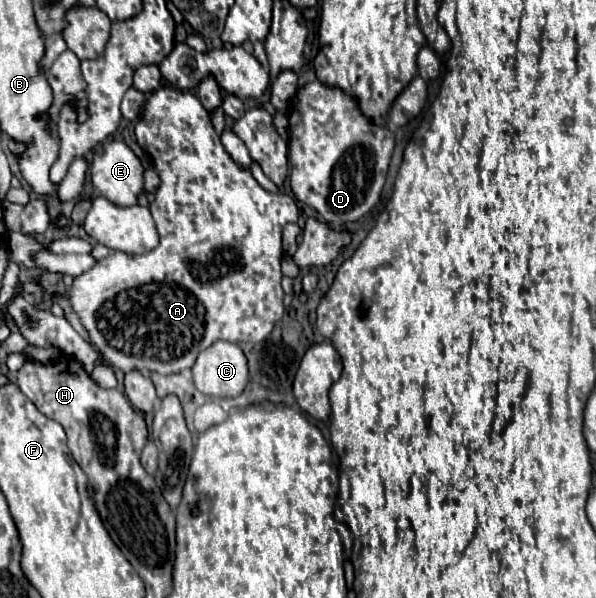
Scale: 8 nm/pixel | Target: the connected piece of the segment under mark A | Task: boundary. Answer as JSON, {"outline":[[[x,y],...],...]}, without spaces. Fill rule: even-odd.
{"outline":[[[163,86],[159,90],[155,90],[147,102],[145,102],[145,110],[143,116],[139,118],[137,126],[135,126],[135,136],[139,146],[149,152],[152,162],[155,162],[155,170],[161,178],[161,186],[157,190],[157,198],[155,202],[149,206],[153,220],[157,224],[161,242],[155,250],[135,256],[135,254],[125,254],[125,252],[113,252],[111,256],[103,258],[101,262],[97,262],[89,272],[81,274],[79,278],[75,278],[71,290],[67,292],[67,298],[75,310],[75,314],[81,318],[81,324],[85,326],[85,330],[91,336],[91,342],[103,352],[103,356],[113,364],[113,368],[119,368],[123,372],[131,372],[131,370],[149,370],[149,372],[157,372],[163,376],[169,374],[177,374],[185,368],[191,368],[195,364],[197,352],[209,348],[209,344],[217,342],[217,340],[229,340],[229,342],[261,342],[265,340],[275,322],[284,314],[284,291],[281,288],[281,232],[283,226],[287,222],[297,222],[297,206],[295,200],[289,200],[285,194],[271,194],[267,190],[263,190],[257,180],[251,176],[249,170],[241,170],[231,156],[225,152],[213,124],[211,124],[211,116],[207,114],[207,110],[201,106],[201,102],[189,94],[189,92],[181,92],[173,86]]]}

